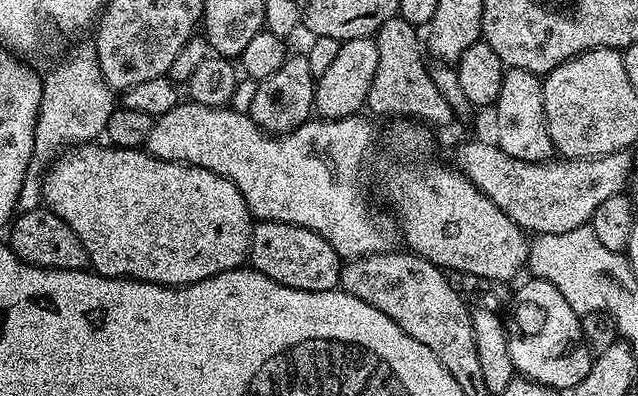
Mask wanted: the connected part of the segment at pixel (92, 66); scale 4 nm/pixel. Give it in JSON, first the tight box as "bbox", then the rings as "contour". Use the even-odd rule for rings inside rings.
{"bbox":[17,44,117,212],"contour":[[[92,44],[73,50],[69,57],[59,62],[49,73],[46,72],[42,85],[43,95],[35,127],[35,147],[32,149],[32,158],[29,160],[27,175],[17,200],[17,209],[20,212],[42,206],[42,183],[50,163],[64,148],[88,144],[94,142],[97,135],[102,136],[117,105],[113,101],[114,90],[104,84],[97,50]]]}

